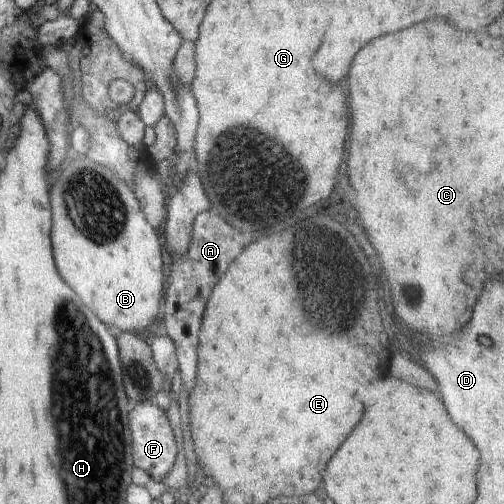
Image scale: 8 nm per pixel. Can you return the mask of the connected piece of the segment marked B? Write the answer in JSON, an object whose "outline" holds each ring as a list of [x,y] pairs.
{"outline":[[[76,155],[76,160],[58,174],[50,188],[52,204],[52,250],[54,262],[62,280],[82,298],[82,302],[106,324],[116,326],[122,332],[142,336],[152,332],[152,325],[161,316],[167,281],[167,259],[164,254],[161,233],[154,230],[130,188],[118,178],[112,168],[100,166],[87,156]]]}

